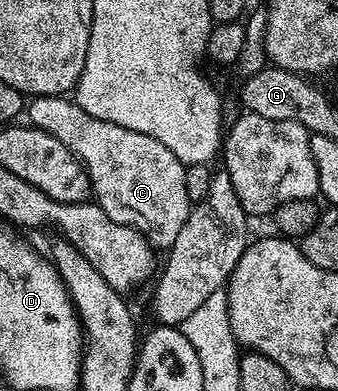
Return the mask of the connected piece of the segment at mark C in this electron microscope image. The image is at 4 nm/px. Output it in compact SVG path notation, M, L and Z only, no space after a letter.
M36 95L28 101L25 114L30 125L55 136L80 159L88 172L94 201L111 220L134 227L156 249L167 250L174 244L183 224L188 220L193 203L187 196L185 166L173 152L151 136L111 124L110 121L96 119L83 108L79 108L74 99L64 95Z

